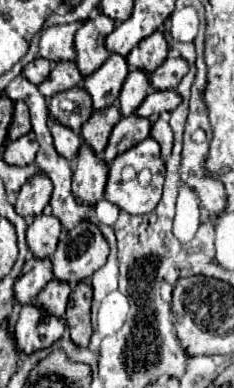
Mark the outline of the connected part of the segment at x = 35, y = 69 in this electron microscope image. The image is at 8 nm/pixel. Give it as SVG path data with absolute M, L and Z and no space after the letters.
M36 58L36 60L32 60L30 64L26 64L26 68L22 70L22 74L32 82L32 84L40 84L40 82L44 82L46 80L46 76L50 74L50 70L52 70L52 64L50 64L50 60L44 60L44 58Z

